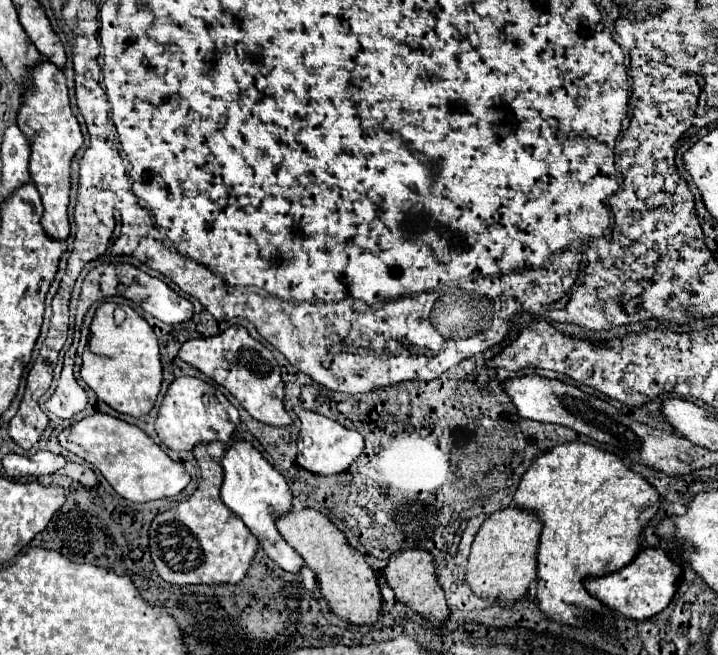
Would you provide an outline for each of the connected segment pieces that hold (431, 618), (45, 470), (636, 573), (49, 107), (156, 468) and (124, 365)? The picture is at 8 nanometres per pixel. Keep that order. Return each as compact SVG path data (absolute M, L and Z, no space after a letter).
M402 550L402 552L392 554L392 558L388 560L388 566L384 568L384 576L386 576L388 586L394 590L398 602L410 606L416 614L426 618L434 628L444 626L450 612L446 606L444 590L438 586L436 570L434 570L434 564L432 564L432 558L428 552L424 552L424 550Z
M36 452L32 456L20 454L6 454L2 458L2 466L10 478L22 476L40 476L40 474L54 474L56 470L66 466L66 458L52 454L52 452Z
M646 548L634 558L634 562L630 562L622 570L602 578L588 578L586 590L614 612L620 612L632 620L646 620L656 616L670 604L672 596L678 590L676 582L680 582L680 576L682 566L678 554L668 554L662 548Z
M46 60L32 68L32 86L26 88L22 106L18 112L18 128L24 132L30 144L30 178L42 198L44 214L42 228L54 240L66 240L70 232L68 224L68 198L70 198L70 164L76 150L82 146L84 138L80 124L72 114L66 78L60 68L48 64Z
M92 414L74 426L64 428L58 434L58 442L62 448L98 468L108 484L130 502L150 502L176 496L190 482L190 476L182 464L174 462L160 446L152 442L148 434L144 434L138 426L108 414Z
M106 302L96 310L90 326L88 348L82 354L80 376L96 392L96 396L110 408L114 408L120 414L140 418L154 408L162 384L158 340L148 322L128 306L126 320L120 326L116 326L112 316L114 310L116 310L114 302Z

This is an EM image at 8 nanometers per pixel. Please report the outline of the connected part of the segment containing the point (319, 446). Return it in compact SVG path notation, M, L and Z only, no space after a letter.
M294 408L296 416L300 418L302 426L300 426L300 436L298 436L298 458L296 462L312 472L312 474L320 474L320 476L330 476L330 474L340 474L344 472L362 452L364 448L364 440L356 430L350 430L330 418L324 418L316 412L304 410L304 408Z

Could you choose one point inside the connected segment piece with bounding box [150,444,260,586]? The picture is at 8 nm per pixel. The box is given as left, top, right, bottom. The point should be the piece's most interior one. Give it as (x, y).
(200, 541)

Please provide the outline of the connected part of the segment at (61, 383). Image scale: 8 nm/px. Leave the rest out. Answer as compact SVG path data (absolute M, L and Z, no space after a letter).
M72 366L62 368L62 376L58 380L58 386L52 394L52 398L46 402L46 410L56 414L58 418L72 418L78 412L82 412L88 404L86 392L78 386Z

